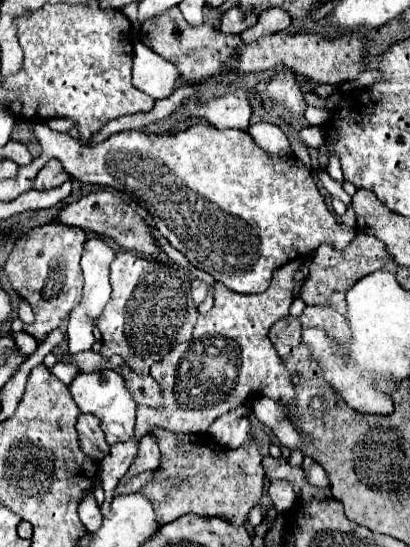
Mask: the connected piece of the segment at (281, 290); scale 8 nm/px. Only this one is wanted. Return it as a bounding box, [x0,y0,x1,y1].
[99,261,299,517]

